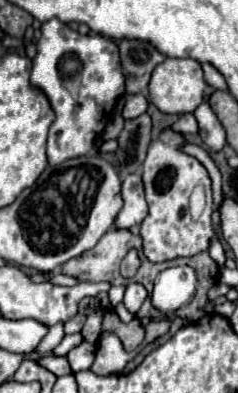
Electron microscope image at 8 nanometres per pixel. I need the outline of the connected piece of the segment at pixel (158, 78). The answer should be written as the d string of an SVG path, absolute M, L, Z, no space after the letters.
M168 57L150 79L150 101L166 115L192 113L204 97L206 81L198 61Z

